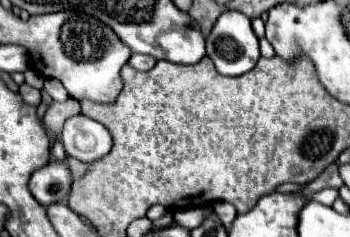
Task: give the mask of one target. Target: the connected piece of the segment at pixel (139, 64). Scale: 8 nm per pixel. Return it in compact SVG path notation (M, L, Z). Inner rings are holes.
M132 54L132 58L128 60L136 70L150 70L154 68L154 64L158 62L154 56L148 56L148 54Z

